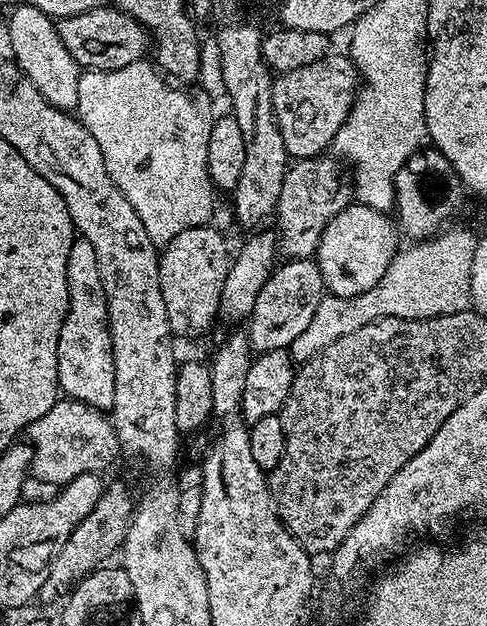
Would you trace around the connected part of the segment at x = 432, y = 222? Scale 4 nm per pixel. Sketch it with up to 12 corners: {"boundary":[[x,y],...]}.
{"boundary":[[436,150],[416,152],[395,178],[395,217],[428,240],[467,189]]}

